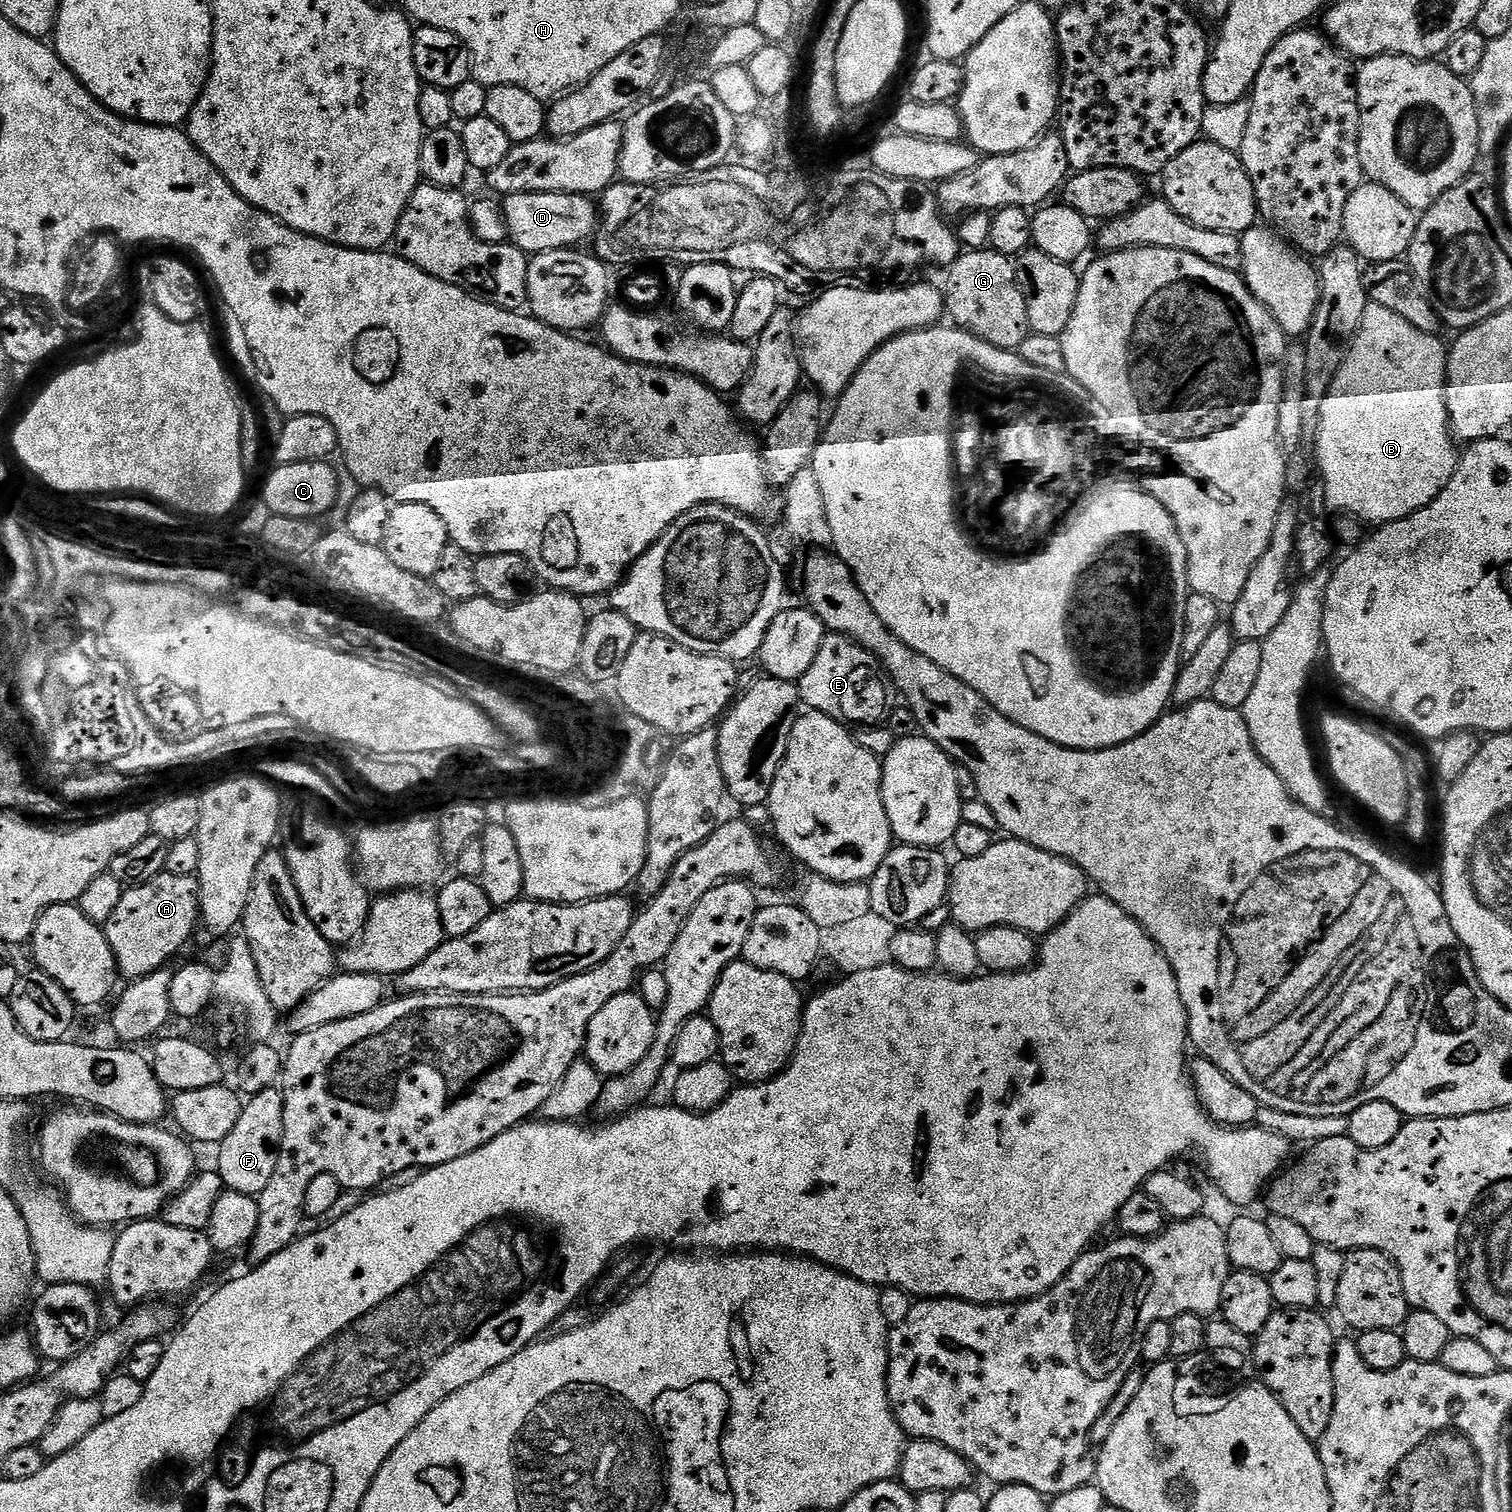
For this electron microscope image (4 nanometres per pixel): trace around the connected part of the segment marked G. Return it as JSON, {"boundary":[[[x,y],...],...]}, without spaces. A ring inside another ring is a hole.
{"boundary":[[[991,250],[965,251],[953,264],[947,265],[948,281],[942,284],[947,315],[951,323],[974,334],[990,346],[1019,349],[1028,335],[1026,298],[1018,286],[1016,265],[1009,257]]]}

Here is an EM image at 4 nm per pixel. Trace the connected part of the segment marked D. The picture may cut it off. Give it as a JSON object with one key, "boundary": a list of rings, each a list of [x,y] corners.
{"boundary":[[[523,192],[503,197],[508,240],[526,254],[580,246],[595,233],[598,208],[589,197],[565,192]]]}

